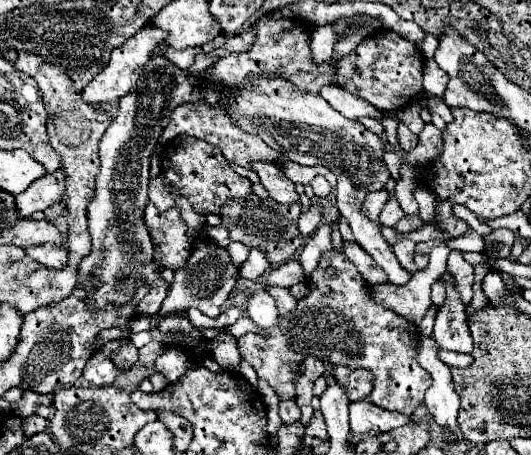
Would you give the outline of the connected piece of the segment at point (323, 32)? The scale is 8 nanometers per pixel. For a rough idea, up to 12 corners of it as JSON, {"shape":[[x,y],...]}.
{"shape":[[353,19],[317,27],[311,35],[315,65],[331,59],[337,41],[335,31],[349,31]]}

